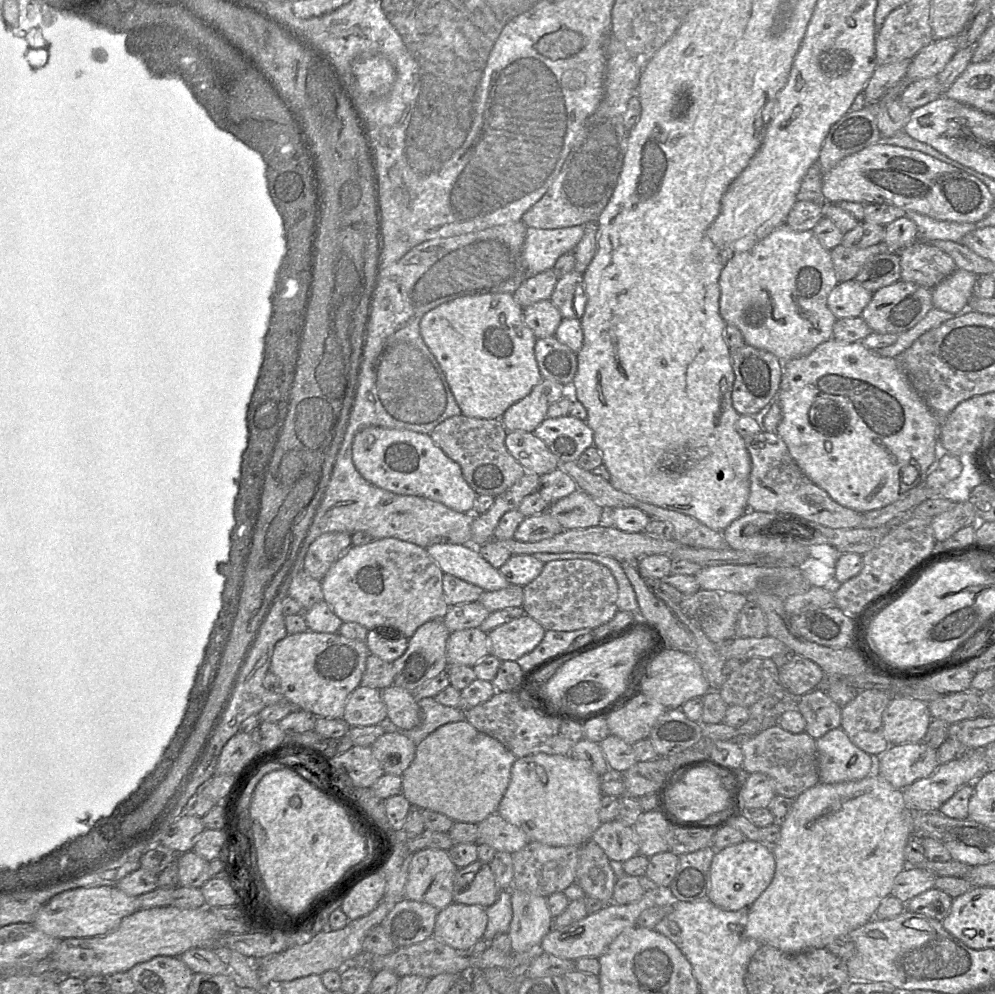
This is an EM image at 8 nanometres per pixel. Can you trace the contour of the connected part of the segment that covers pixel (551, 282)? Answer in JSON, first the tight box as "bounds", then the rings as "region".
{"bounds":[512,268,557,309],"region":[[[551,268],[527,278],[512,295],[524,309],[536,302],[549,300],[557,281]]]}

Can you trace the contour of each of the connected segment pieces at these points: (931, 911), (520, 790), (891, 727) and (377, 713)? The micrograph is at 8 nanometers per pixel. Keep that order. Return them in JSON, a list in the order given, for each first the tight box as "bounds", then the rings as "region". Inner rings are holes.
[{"bounds":[905,888,952,921],"region":[[[931,888],[909,900],[905,906],[908,911],[942,921],[949,914],[952,901],[945,892]]]},{"bounds":[497,753,601,846],"region":[[[537,753],[516,758],[512,765],[508,788],[499,804],[497,813],[509,823],[522,829],[530,841],[549,846],[582,846],[591,840],[600,826],[601,776],[591,766],[570,755]]]},{"bounds":[882,699,931,746],"region":[[[891,699],[882,715],[883,734],[890,746],[922,742],[931,721],[928,703]]]},{"bounds":[343,686,387,727],"region":[[[358,686],[346,701],[343,720],[350,727],[366,727],[387,721],[387,709],[381,690]]]}]

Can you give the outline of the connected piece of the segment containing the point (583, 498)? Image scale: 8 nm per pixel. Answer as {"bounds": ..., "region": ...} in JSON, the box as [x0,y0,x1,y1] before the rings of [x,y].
{"bounds":[547,489,603,530],"region":[[[577,489],[550,504],[547,512],[556,518],[564,530],[599,526],[603,507],[586,492]]]}

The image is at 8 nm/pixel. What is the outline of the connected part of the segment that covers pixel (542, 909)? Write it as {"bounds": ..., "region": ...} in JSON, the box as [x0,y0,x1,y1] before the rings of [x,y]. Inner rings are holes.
{"bounds":[509,889,554,954],"region":[[[510,889],[513,919],[509,936],[514,954],[539,948],[543,938],[553,929],[554,919],[547,898]]]}

